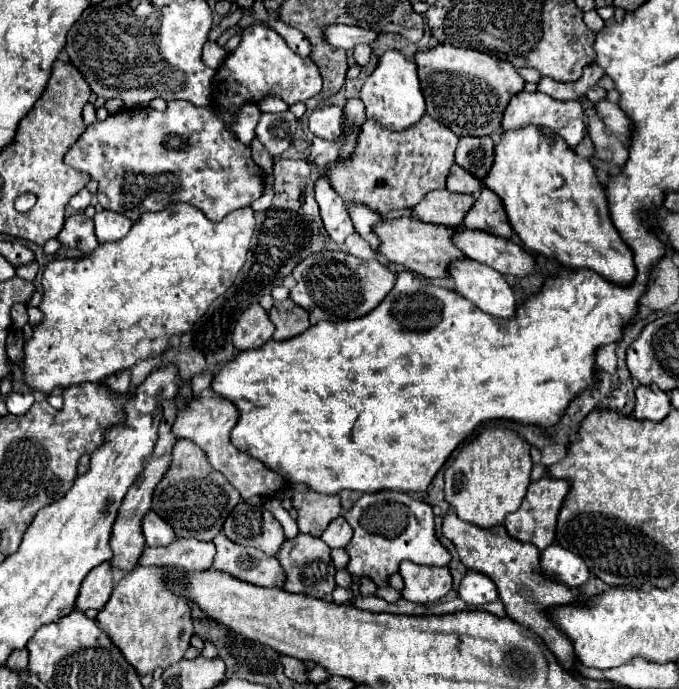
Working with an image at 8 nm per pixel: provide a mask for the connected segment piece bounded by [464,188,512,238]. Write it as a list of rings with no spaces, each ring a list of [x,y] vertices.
[[[482,188],[480,196],[476,198],[474,206],[470,208],[470,212],[464,218],[464,226],[478,228],[478,230],[502,236],[502,238],[512,236],[512,228],[510,228],[510,222],[506,220],[502,202],[488,188]]]

